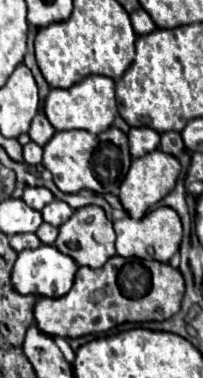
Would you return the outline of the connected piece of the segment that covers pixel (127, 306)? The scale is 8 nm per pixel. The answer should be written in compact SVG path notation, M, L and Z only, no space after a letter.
M121 257L109 259L101 269L79 267L79 271L75 275L75 283L67 295L59 297L59 299L41 297L35 305L37 329L41 333L47 333L49 337L77 339L77 337L91 335L91 333L105 333L125 321L129 321L129 323L165 321L179 311L181 299L185 293L185 283L177 269L173 269L169 263L145 261L145 269L149 273L145 291L139 299L129 299L121 293L121 289L117 285L119 269L115 267L115 261L121 261Z

